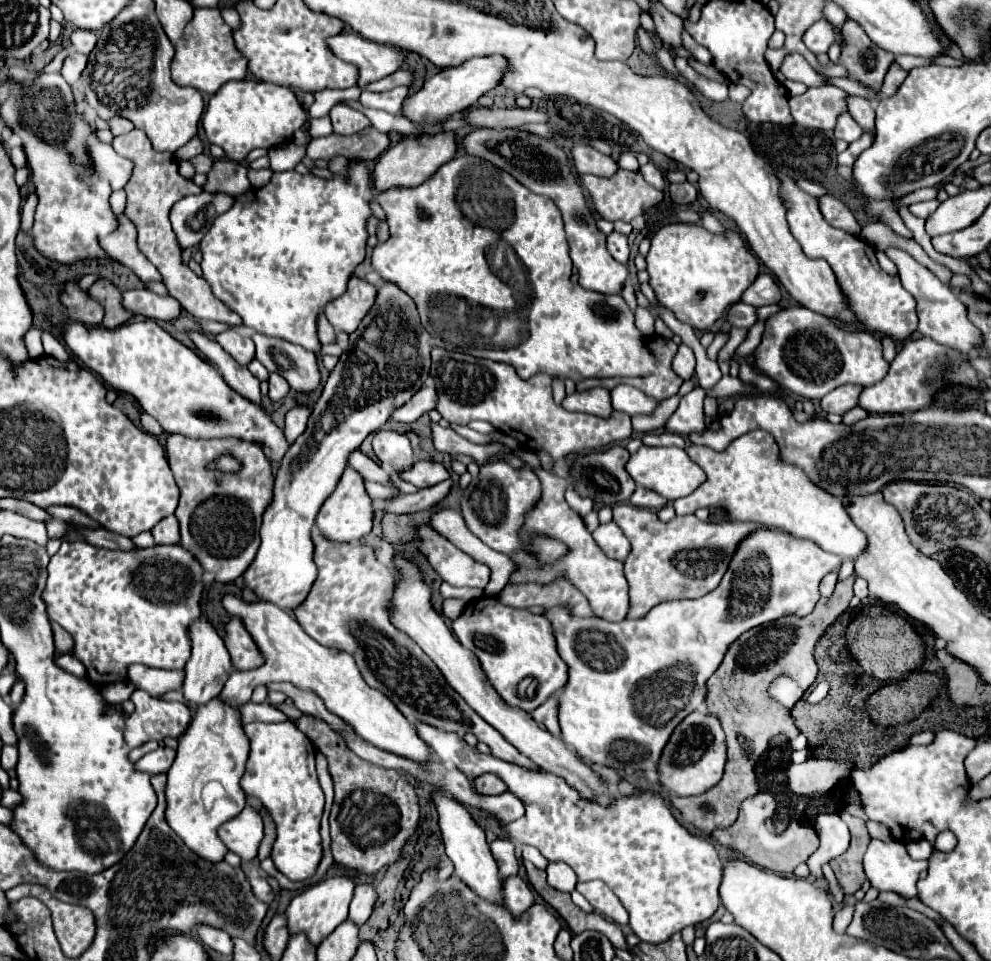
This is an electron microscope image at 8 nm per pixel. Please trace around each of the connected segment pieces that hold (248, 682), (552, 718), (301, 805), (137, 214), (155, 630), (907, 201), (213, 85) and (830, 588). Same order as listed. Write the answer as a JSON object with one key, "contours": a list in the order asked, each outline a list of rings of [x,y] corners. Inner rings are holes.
{"contours":[[[[226,594],[222,604],[230,616],[242,620],[242,624],[254,638],[260,654],[264,656],[264,664],[260,668],[246,672],[234,670],[232,676],[226,680],[226,686],[220,696],[228,700],[232,706],[246,704],[252,696],[252,690],[260,684],[290,682],[300,690],[310,690],[318,694],[324,700],[326,708],[342,716],[342,720],[346,720],[356,730],[356,734],[360,734],[366,742],[414,762],[432,760],[432,750],[418,736],[416,726],[398,712],[398,708],[392,704],[390,698],[386,698],[376,688],[370,688],[362,680],[358,666],[350,654],[318,644],[302,630],[302,626],[296,622],[296,618],[290,612],[270,602],[264,600],[246,602],[236,594]]],[[[558,694],[550,696],[542,706],[538,706],[532,712],[532,718],[536,722],[542,722],[548,728],[548,732],[558,736],[560,734],[560,724],[558,724]]],[[[292,720],[286,724],[250,722],[244,730],[250,736],[250,756],[240,786],[248,796],[266,804],[276,822],[278,836],[270,854],[276,868],[294,882],[306,880],[316,872],[322,858],[322,838],[318,830],[324,808],[324,792],[314,768],[316,748]]],[[[134,128],[128,134],[116,136],[112,140],[112,148],[118,154],[134,160],[134,176],[130,178],[130,182],[124,188],[126,194],[128,194],[124,214],[138,228],[138,248],[160,272],[162,284],[168,288],[168,294],[178,298],[182,308],[188,314],[192,314],[196,320],[216,320],[216,322],[224,322],[224,324],[230,324],[230,326],[242,326],[242,318],[236,312],[230,312],[230,308],[226,308],[226,304],[222,304],[212,294],[210,284],[206,284],[204,278],[200,278],[196,272],[192,272],[182,262],[182,248],[180,248],[178,238],[176,238],[176,234],[172,232],[172,226],[170,226],[168,214],[170,214],[172,206],[188,194],[202,192],[202,188],[196,186],[192,180],[180,176],[178,162],[174,160],[174,154],[156,152],[144,130]]],[[[84,540],[62,542],[62,548],[48,564],[48,582],[42,592],[50,620],[58,622],[74,638],[74,656],[86,666],[86,678],[94,686],[106,686],[128,680],[130,664],[144,664],[150,668],[184,668],[190,658],[190,624],[200,616],[202,600],[202,566],[186,548],[156,546],[138,548],[134,552],[112,552],[96,548]]],[[[936,184],[932,187],[918,189],[904,196],[903,198],[893,202],[894,207],[896,209],[898,209],[902,205],[909,207],[910,205],[918,203],[918,202],[935,199],[936,195],[938,194],[941,188],[942,187],[939,184]]],[[[196,8],[194,20],[184,28],[184,36],[176,44],[176,56],[172,60],[174,82],[214,94],[222,84],[230,80],[244,80],[246,72],[246,58],[242,58],[240,52],[234,48],[232,28],[222,20],[220,10]]],[[[834,570],[834,572],[830,572],[830,574],[826,574],[826,576],[822,578],[820,592],[822,592],[822,596],[824,596],[824,598],[828,598],[828,596],[834,592],[836,582],[838,582],[838,570]]]]}

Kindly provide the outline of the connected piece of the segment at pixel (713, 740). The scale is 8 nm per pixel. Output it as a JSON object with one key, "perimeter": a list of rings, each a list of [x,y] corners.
{"perimeter":[[[696,710],[688,714],[674,730],[660,758],[660,782],[666,790],[680,796],[694,796],[710,790],[722,780],[726,764],[726,736],[720,720],[708,712]]]}

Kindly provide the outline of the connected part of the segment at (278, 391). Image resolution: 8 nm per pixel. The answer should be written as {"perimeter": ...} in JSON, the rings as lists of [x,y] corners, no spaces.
{"perimeter":[[[270,374],[268,384],[270,384],[268,396],[270,396],[270,400],[274,400],[274,402],[282,400],[282,398],[288,394],[288,390],[290,390],[290,386],[286,384],[286,380],[284,380],[282,376],[278,376],[278,374]]]}

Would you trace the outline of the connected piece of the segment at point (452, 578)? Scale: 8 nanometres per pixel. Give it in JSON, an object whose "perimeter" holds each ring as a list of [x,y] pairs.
{"perimeter":[[[422,526],[420,536],[422,536],[420,550],[428,556],[432,568],[438,574],[448,572],[440,574],[442,580],[446,580],[452,586],[472,586],[480,590],[486,588],[490,580],[490,568],[486,564],[476,562],[472,556],[456,548],[430,526]]]}

